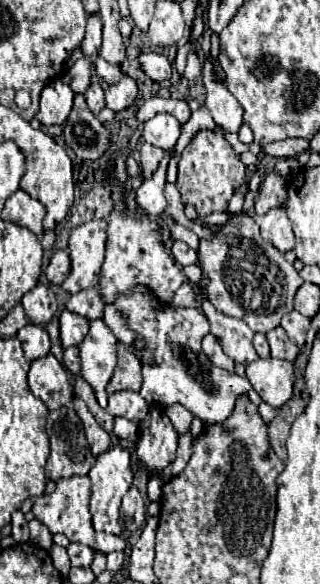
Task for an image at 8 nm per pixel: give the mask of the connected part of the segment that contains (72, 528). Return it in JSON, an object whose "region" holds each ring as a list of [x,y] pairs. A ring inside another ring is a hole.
{"region":[[[72,476],[72,478],[62,478],[56,482],[56,490],[52,494],[44,494],[40,498],[34,500],[34,516],[48,526],[48,530],[52,534],[62,532],[68,536],[70,542],[80,542],[90,546],[92,550],[100,550],[100,552],[116,552],[116,550],[124,550],[126,548],[126,540],[120,536],[112,536],[112,534],[104,534],[104,532],[96,532],[92,528],[92,516],[88,510],[88,502],[90,502],[90,478],[88,476]]]}

